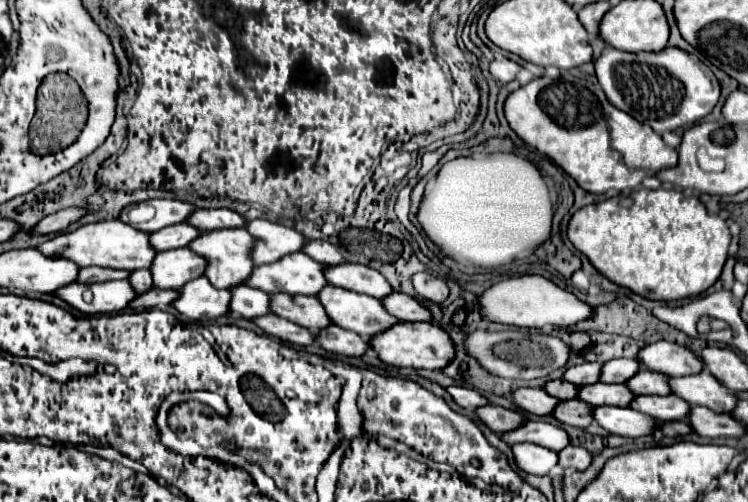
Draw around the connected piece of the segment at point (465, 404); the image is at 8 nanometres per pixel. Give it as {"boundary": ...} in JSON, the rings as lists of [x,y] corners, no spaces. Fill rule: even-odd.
{"boundary":[[[449,386],[449,388],[445,388],[445,390],[451,394],[451,398],[453,398],[461,408],[467,408],[467,410],[475,410],[475,408],[479,408],[479,406],[483,406],[483,404],[489,404],[479,392],[469,390],[469,388]]]}

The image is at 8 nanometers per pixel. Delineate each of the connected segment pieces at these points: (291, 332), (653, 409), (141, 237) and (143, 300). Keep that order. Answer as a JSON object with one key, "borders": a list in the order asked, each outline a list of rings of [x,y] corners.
{"borders":[[[[265,314],[265,316],[257,316],[257,320],[253,320],[263,332],[283,340],[283,342],[291,342],[295,346],[307,346],[311,344],[313,340],[313,332],[289,322],[289,320],[283,320],[283,318],[277,318],[275,314]]],[[[669,394],[669,396],[637,396],[637,400],[633,400],[633,404],[629,404],[629,408],[643,412],[647,416],[655,416],[655,420],[659,422],[671,422],[671,420],[687,420],[691,406]]],[[[101,220],[93,224],[79,226],[71,232],[61,232],[49,238],[47,242],[37,246],[39,252],[43,252],[49,258],[65,258],[75,262],[77,266],[103,266],[103,268],[123,268],[123,270],[137,270],[137,268],[149,268],[155,250],[149,244],[149,234],[141,232],[137,228],[131,228],[129,224],[123,224],[121,220]]],[[[151,288],[151,292],[143,292],[141,296],[135,296],[131,302],[129,302],[129,308],[131,310],[151,310],[151,308],[157,308],[157,306],[167,306],[175,300],[175,290],[159,290],[159,288]]]]}

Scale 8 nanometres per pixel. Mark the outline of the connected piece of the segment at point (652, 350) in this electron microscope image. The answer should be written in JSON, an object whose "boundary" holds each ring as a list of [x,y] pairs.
{"boundary":[[[655,342],[637,354],[637,360],[653,372],[663,372],[665,376],[689,376],[703,370],[701,360],[689,348],[673,342]]]}

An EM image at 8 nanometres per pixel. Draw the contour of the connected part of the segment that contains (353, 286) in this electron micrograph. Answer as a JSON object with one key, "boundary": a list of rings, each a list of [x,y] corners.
{"boundary":[[[339,264],[339,266],[325,266],[325,278],[329,284],[373,296],[377,300],[385,298],[391,292],[389,282],[377,272],[361,264]]]}

